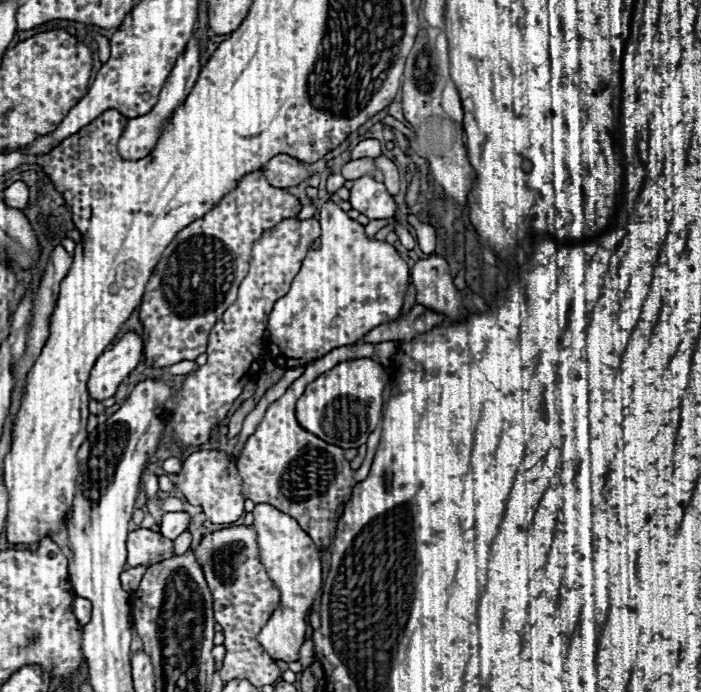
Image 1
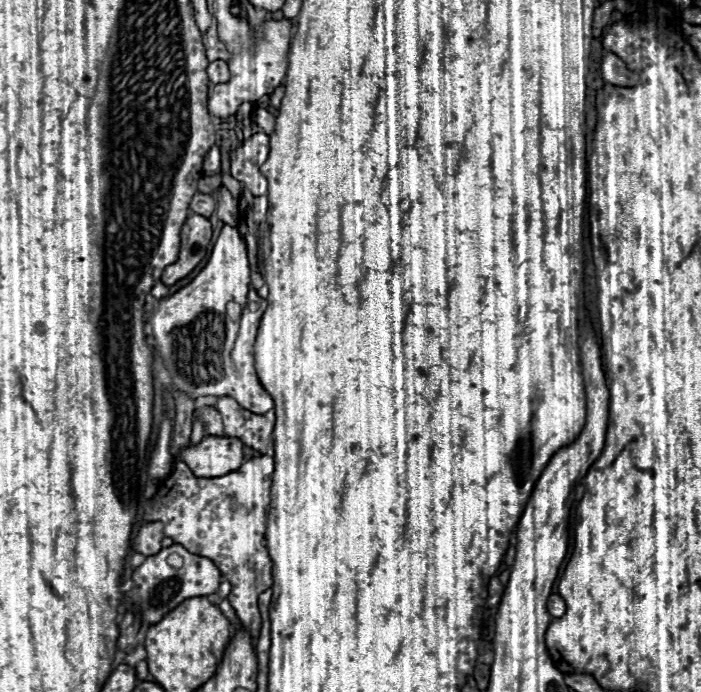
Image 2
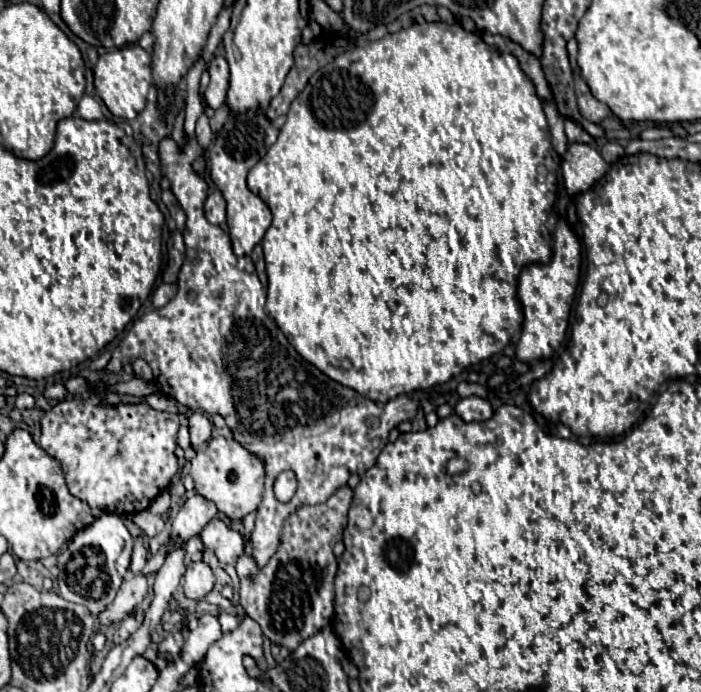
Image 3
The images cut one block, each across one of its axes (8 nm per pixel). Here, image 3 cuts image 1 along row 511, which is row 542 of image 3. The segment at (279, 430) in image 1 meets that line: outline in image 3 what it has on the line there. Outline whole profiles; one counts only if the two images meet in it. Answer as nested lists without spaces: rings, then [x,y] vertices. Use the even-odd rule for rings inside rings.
[[[342,486],[322,504],[296,508],[286,518],[280,546],[266,566],[260,568],[256,558],[248,554],[242,554],[236,562],[244,612],[260,624],[262,634],[272,644],[284,646],[288,652],[296,650],[304,638],[320,632],[334,614],[334,578],[338,562],[332,548],[342,540],[352,494],[350,486]]]

